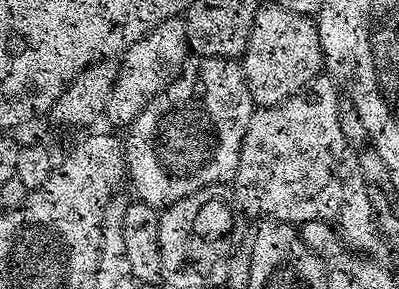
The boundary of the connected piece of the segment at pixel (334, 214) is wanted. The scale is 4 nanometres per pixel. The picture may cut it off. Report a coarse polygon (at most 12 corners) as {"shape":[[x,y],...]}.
{"shape":[[330,76],[256,108],[233,182],[254,219],[324,221],[371,251],[375,212]]}

